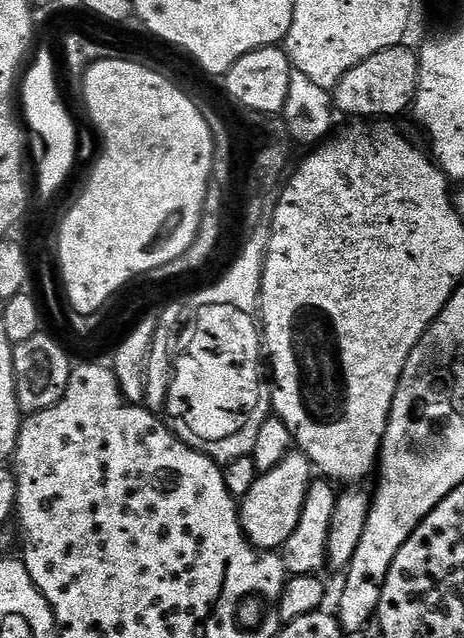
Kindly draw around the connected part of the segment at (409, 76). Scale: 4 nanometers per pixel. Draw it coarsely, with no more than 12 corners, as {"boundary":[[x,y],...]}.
{"boundary":[[380,50],[332,95],[350,118],[394,118],[418,92],[418,52]]}

